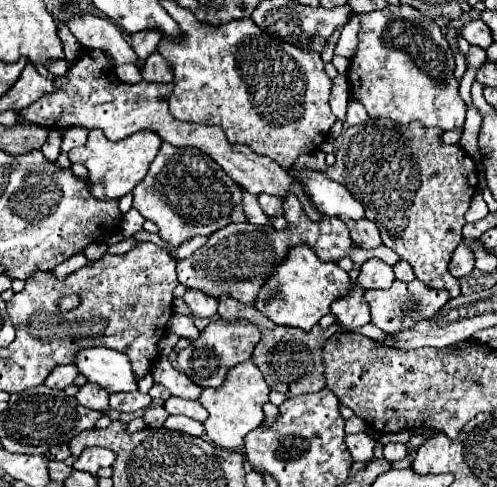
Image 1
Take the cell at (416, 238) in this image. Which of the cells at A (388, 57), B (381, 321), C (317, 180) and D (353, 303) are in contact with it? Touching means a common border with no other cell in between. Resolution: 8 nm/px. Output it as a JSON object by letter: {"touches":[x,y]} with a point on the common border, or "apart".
{"A":{"touches":[407,124]},"B":{"touches":[433,286]},"C":{"touches":[349,191]},"D":"apart"}

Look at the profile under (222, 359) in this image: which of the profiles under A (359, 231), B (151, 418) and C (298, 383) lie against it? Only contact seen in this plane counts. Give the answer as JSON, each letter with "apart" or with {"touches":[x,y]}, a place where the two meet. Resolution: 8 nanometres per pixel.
{"A":"apart","B":"apart","C":{"touches":[248,322]}}

